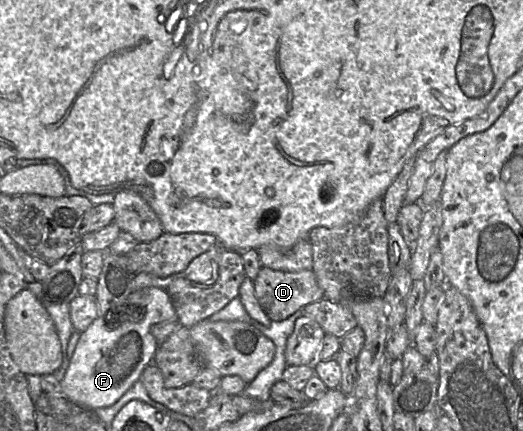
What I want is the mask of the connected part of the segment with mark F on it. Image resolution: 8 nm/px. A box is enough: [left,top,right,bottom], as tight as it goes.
[60,287,177,411]

